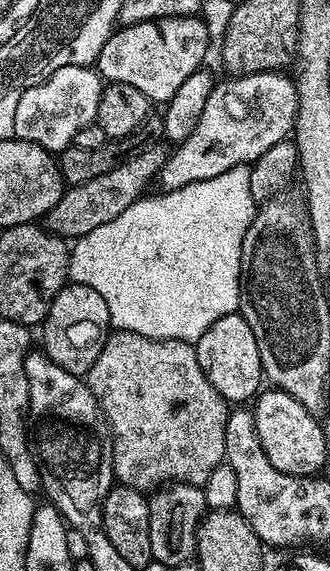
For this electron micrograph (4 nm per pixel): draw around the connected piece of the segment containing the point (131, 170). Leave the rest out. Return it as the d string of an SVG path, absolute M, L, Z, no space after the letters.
M151 146L140 154L140 158L132 158L132 162L118 164L116 170L108 170L108 174L100 174L100 178L92 178L92 182L84 182L67 187L62 193L60 202L52 206L52 210L44 217L44 224L49 231L63 238L77 238L96 230L96 226L104 226L104 222L112 222L128 210L137 200L142 199L150 179L157 177L162 171L164 152L158 146Z

